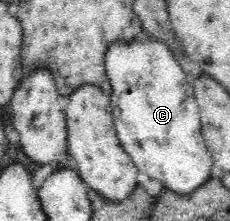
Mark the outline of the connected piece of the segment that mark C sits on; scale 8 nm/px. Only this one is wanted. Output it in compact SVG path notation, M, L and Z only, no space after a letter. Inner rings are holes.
M138 35L131 42L113 41L104 61L112 88L113 123L132 162L172 192L194 192L211 177L214 162L201 131L199 107L192 101L192 87L172 50L158 38Z

